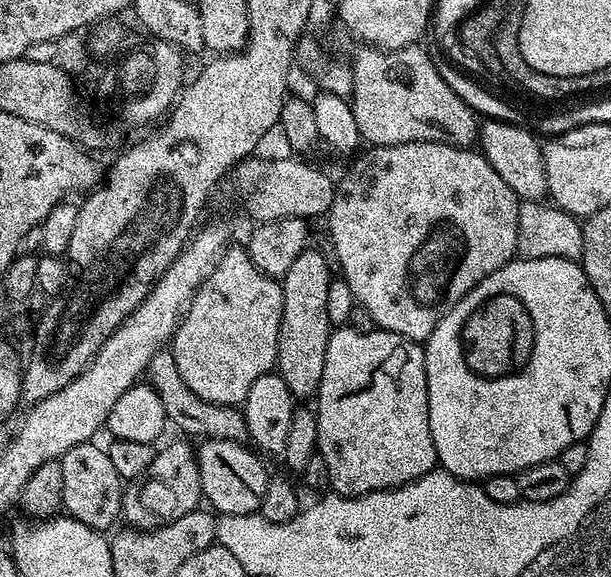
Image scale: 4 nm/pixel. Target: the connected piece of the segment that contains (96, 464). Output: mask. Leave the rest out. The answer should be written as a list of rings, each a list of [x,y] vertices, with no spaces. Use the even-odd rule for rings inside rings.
[[[87,442],[72,446],[60,457],[64,470],[64,494],[62,506],[65,515],[74,520],[84,522],[84,526],[94,528],[100,533],[105,533],[106,528],[113,529],[118,515],[122,512],[122,488],[124,482],[120,474],[112,466],[112,458],[105,447],[97,448],[97,443]]]

